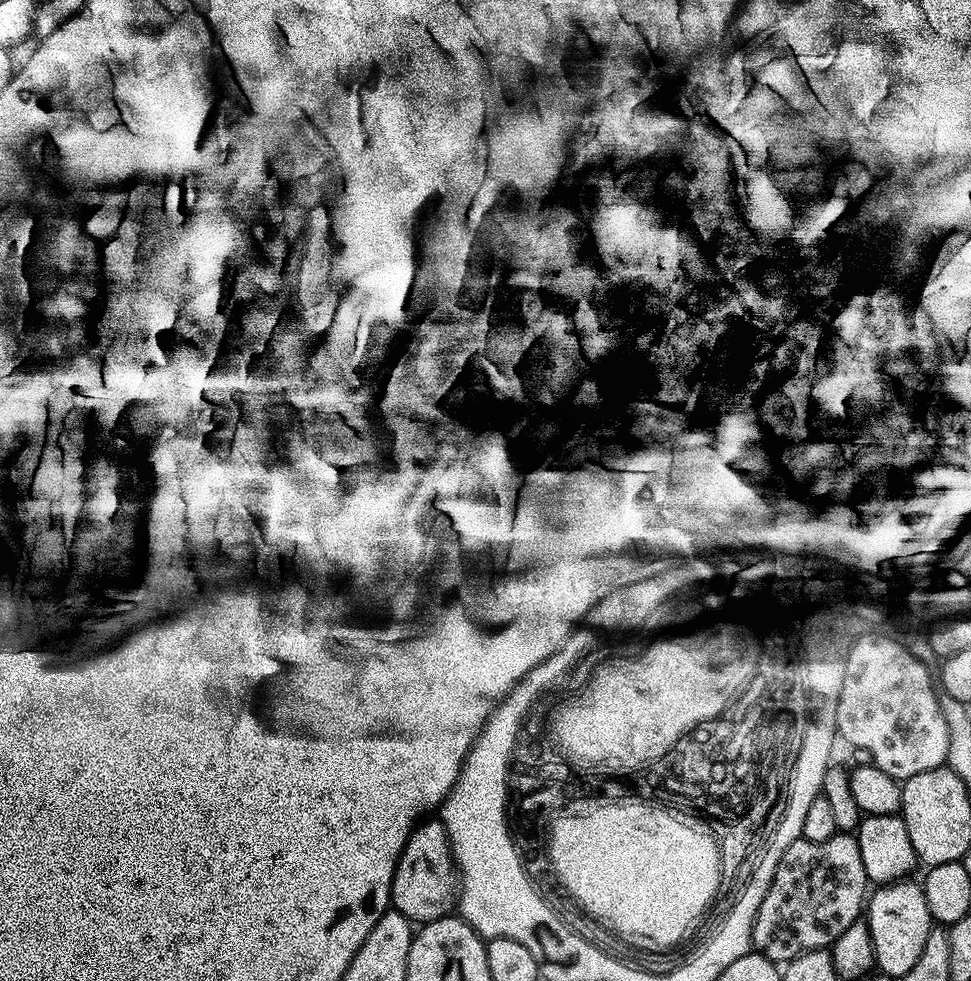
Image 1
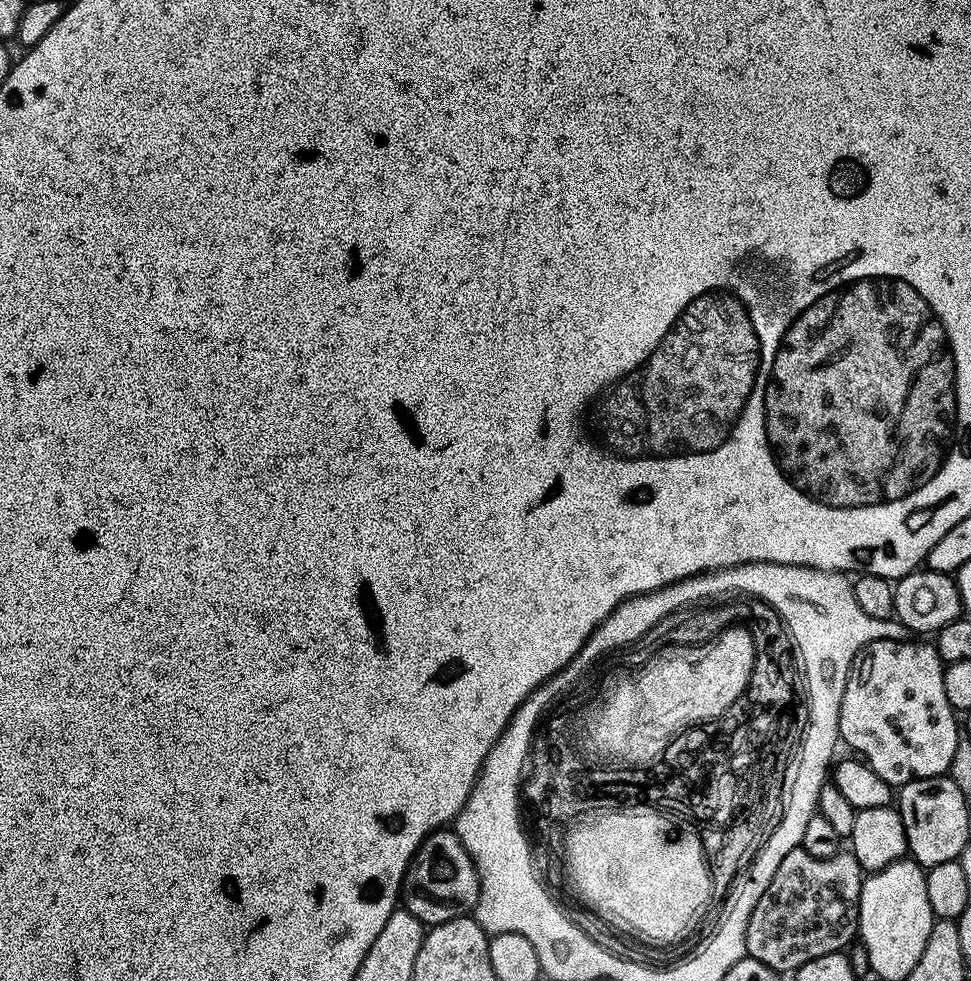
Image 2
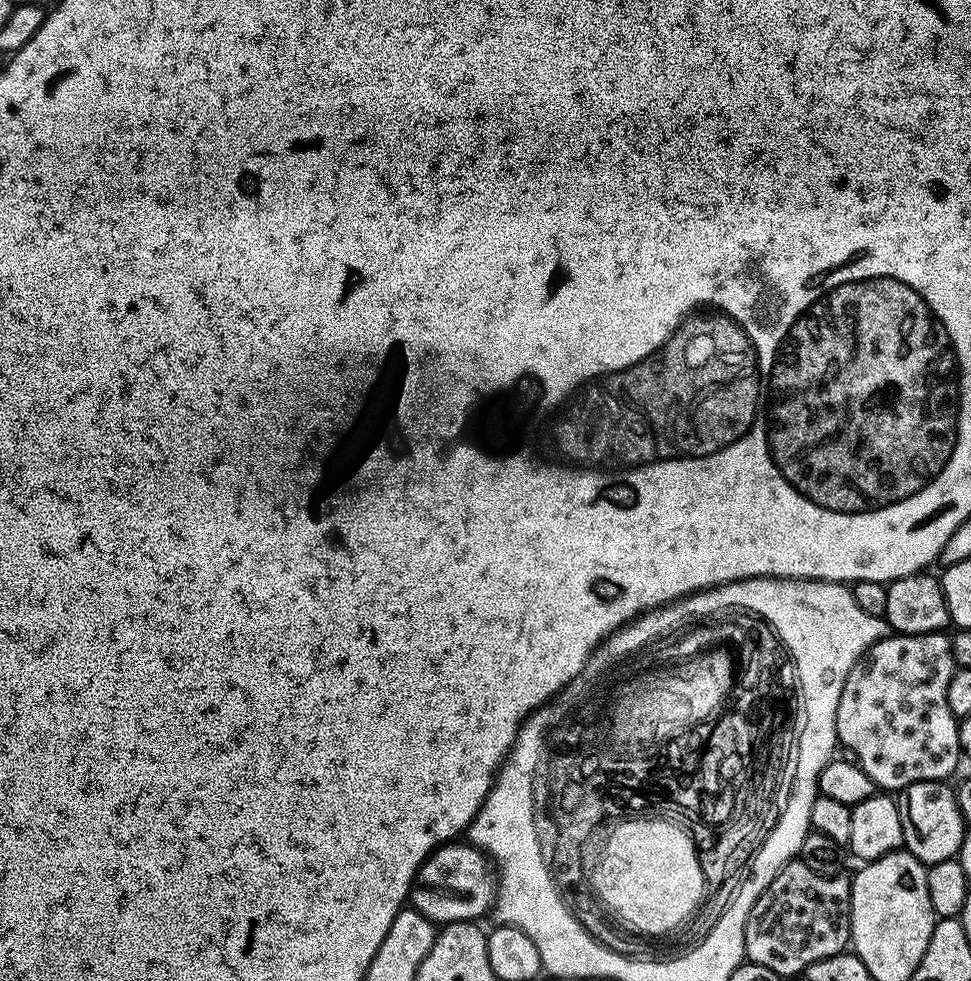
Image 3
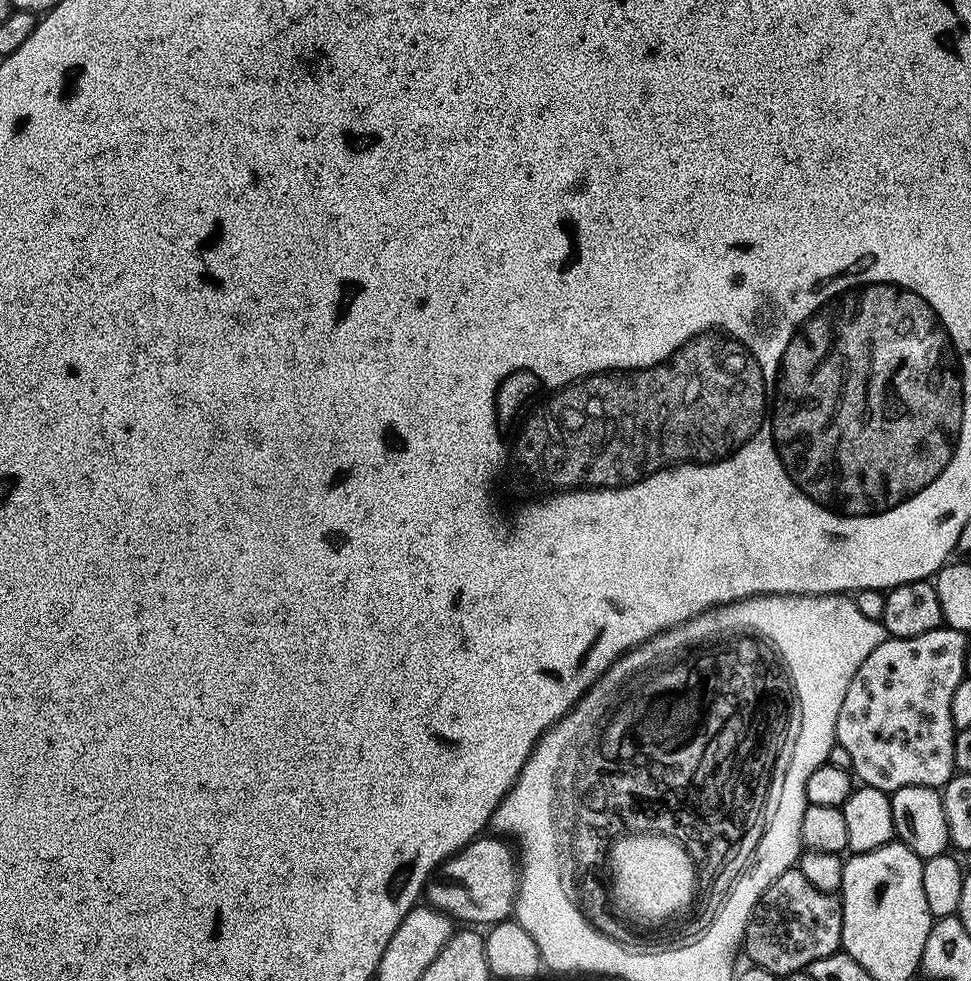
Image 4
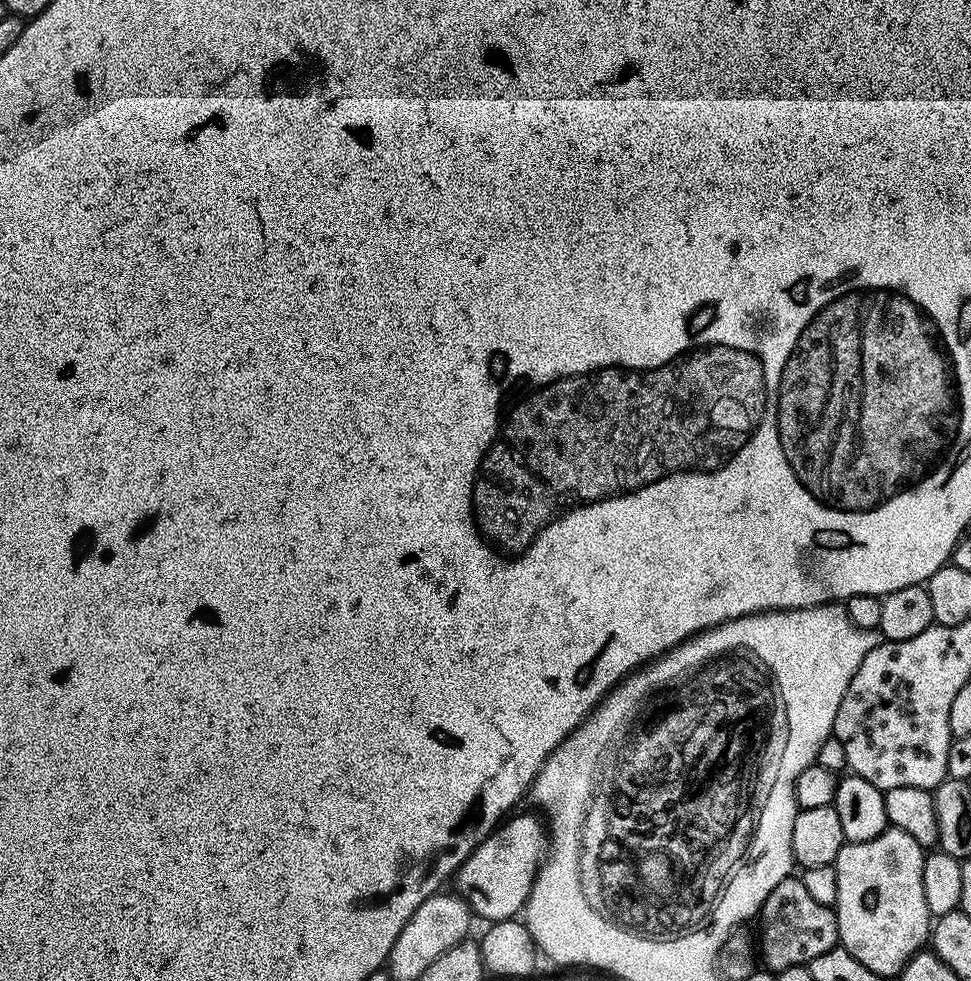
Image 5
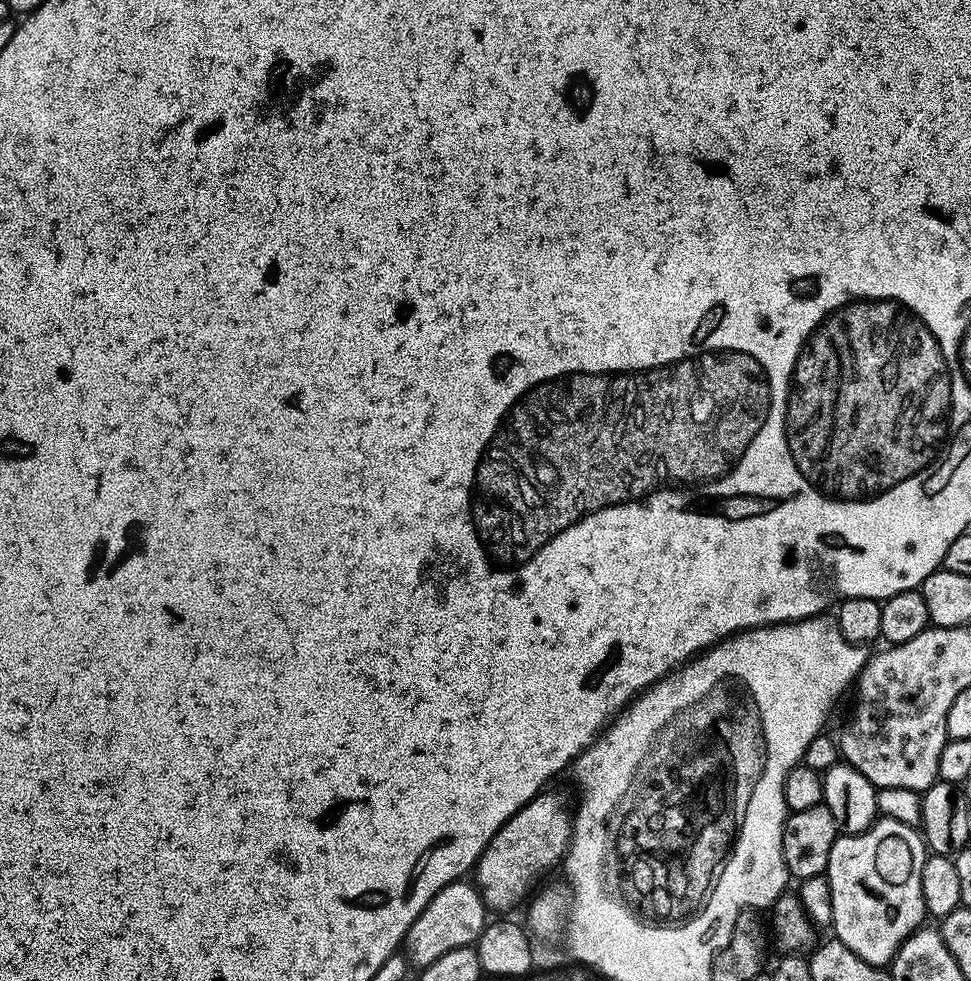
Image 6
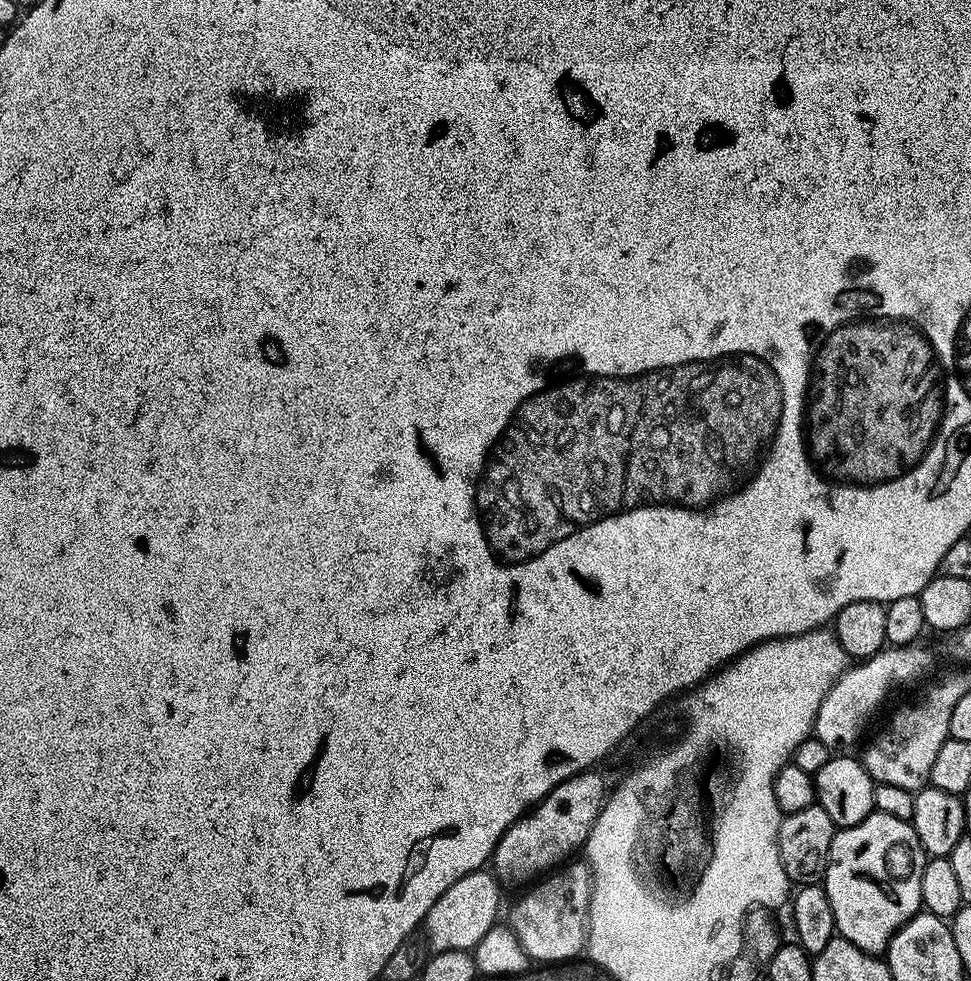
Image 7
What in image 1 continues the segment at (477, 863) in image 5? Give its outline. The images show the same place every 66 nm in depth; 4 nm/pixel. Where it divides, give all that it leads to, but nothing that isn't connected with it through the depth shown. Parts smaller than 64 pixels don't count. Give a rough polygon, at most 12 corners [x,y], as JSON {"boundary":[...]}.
{"boundary":[[440,819],[412,829],[390,904],[420,926],[457,907]]}

